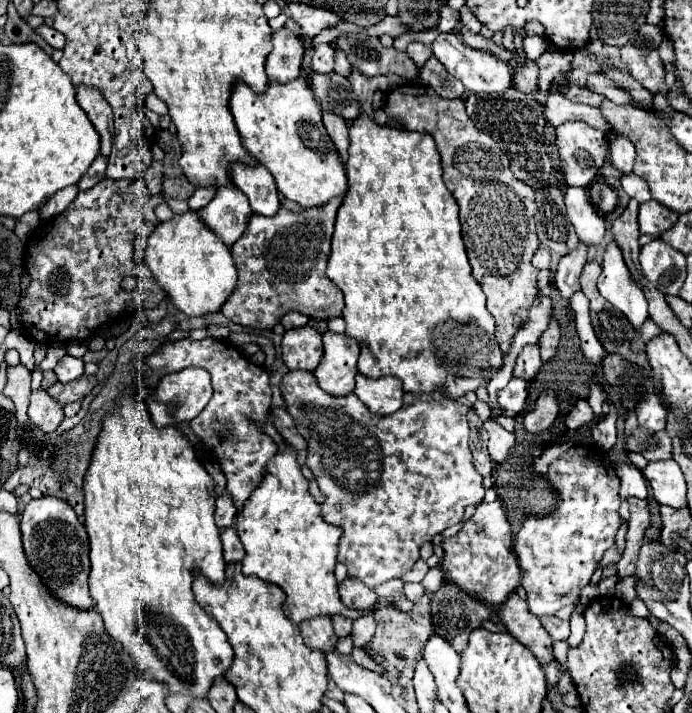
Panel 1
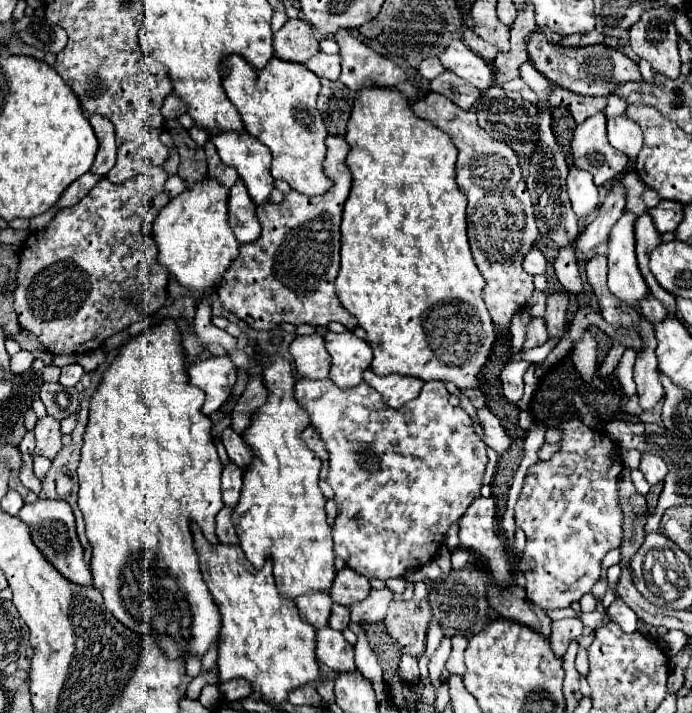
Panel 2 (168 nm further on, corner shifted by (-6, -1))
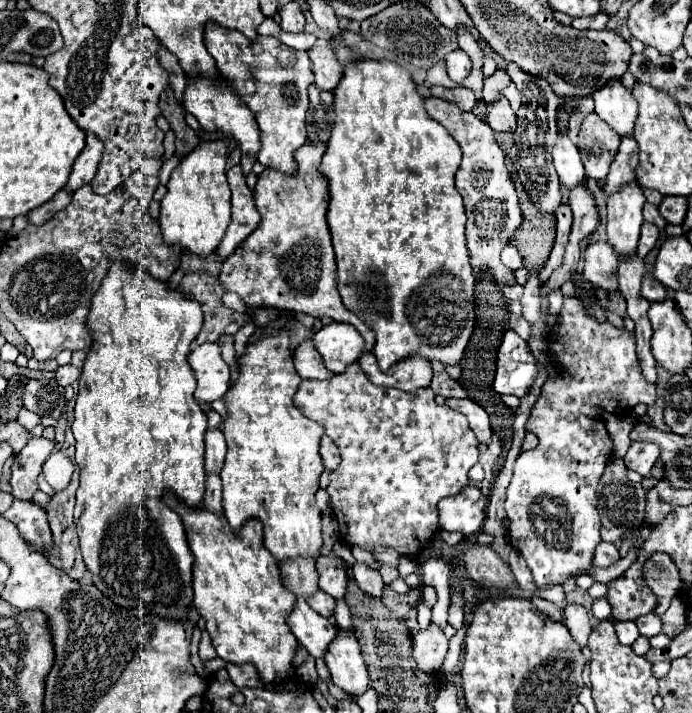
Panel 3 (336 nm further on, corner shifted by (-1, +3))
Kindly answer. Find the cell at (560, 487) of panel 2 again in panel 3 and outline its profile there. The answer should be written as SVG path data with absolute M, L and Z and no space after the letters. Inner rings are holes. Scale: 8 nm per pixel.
M566 297L564 299L564 305L562 305L562 311L560 311L560 325L556 331L552 331L548 335L548 355L550 355L550 365L556 369L556 377L554 379L546 379L546 383L542 385L542 391L540 391L540 397L538 401L532 405L532 411L530 411L530 417L526 421L526 431L534 433L538 437L538 445L530 451L524 451L518 455L516 463L514 463L514 475L512 475L512 481L508 485L508 497L506 497L506 517L510 519L510 527L508 527L508 539L512 543L514 549L518 549L522 553L522 557L526 559L532 575L534 575L534 583L538 587L550 587L550 585L556 585L556 583L564 583L566 579L570 577L576 577L578 573L582 573L584 569L590 569L592 567L592 557L594 557L594 549L596 545L602 541L600 539L600 517L598 517L598 497L596 497L596 487L598 487L598 481L600 481L600 475L604 473L604 465L606 461L610 459L612 455L612 439L606 431L606 423L604 423L604 417L602 417L602 411L606 413L622 413L622 411L630 411L634 409L636 405L644 403L646 407L654 405L656 403L656 383L648 383L642 375L642 369L640 369L640 361L636 357L636 345L634 345L634 333L626 331L626 329L618 329L614 327L612 323L598 323L594 317L588 315L588 311L582 307L582 303L576 299L576 297ZM536 517L546 517L546 521L550 521L548 517L564 517L564 521L554 521L552 523L546 523L546 531L540 533L536 529Z

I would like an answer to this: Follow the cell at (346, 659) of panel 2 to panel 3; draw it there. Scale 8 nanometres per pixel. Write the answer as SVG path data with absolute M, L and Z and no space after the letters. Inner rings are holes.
M302 597L296 599L286 623L298 643L302 643L314 657L324 657L328 643L336 635L336 627L326 617L314 613Z

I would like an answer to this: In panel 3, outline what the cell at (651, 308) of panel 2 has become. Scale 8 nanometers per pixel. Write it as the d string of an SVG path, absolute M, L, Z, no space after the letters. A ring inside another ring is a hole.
M646 273L644 281L642 281L642 295L648 301L662 301L662 299L666 299L668 289L660 281L656 281L650 273Z

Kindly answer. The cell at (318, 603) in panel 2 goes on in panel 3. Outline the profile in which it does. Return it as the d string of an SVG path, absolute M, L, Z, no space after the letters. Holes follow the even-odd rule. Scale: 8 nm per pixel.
M300 559L298 561L282 561L280 565L282 585L292 591L296 597L308 599L314 591L318 591L318 573L314 561Z

